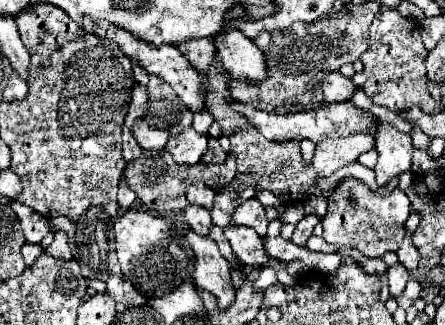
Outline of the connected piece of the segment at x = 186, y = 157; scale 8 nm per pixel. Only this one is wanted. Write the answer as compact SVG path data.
M187 127L167 145L165 151L169 151L179 165L195 165L207 151L207 135Z

